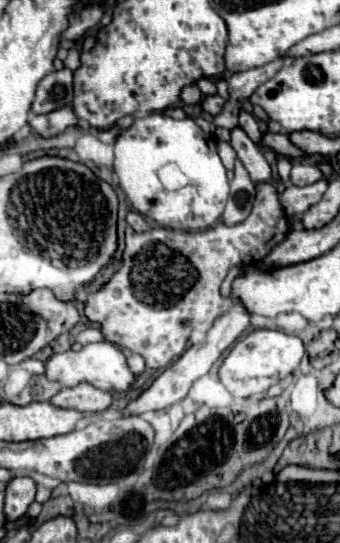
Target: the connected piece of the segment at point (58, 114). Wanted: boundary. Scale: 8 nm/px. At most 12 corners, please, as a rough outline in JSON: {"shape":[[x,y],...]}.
{"shape":[[71,106],[33,116],[39,136],[55,136],[79,120]]}

